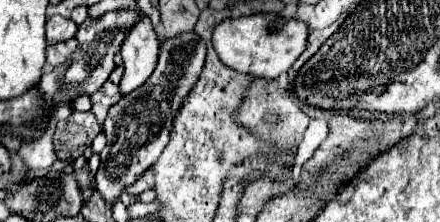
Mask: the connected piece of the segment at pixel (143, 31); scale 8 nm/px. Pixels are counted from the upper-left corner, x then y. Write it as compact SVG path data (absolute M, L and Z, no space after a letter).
M142 17L134 29L128 33L126 41L120 47L124 61L124 77L120 81L122 95L132 93L142 87L144 81L154 73L158 61L158 39L148 17Z

